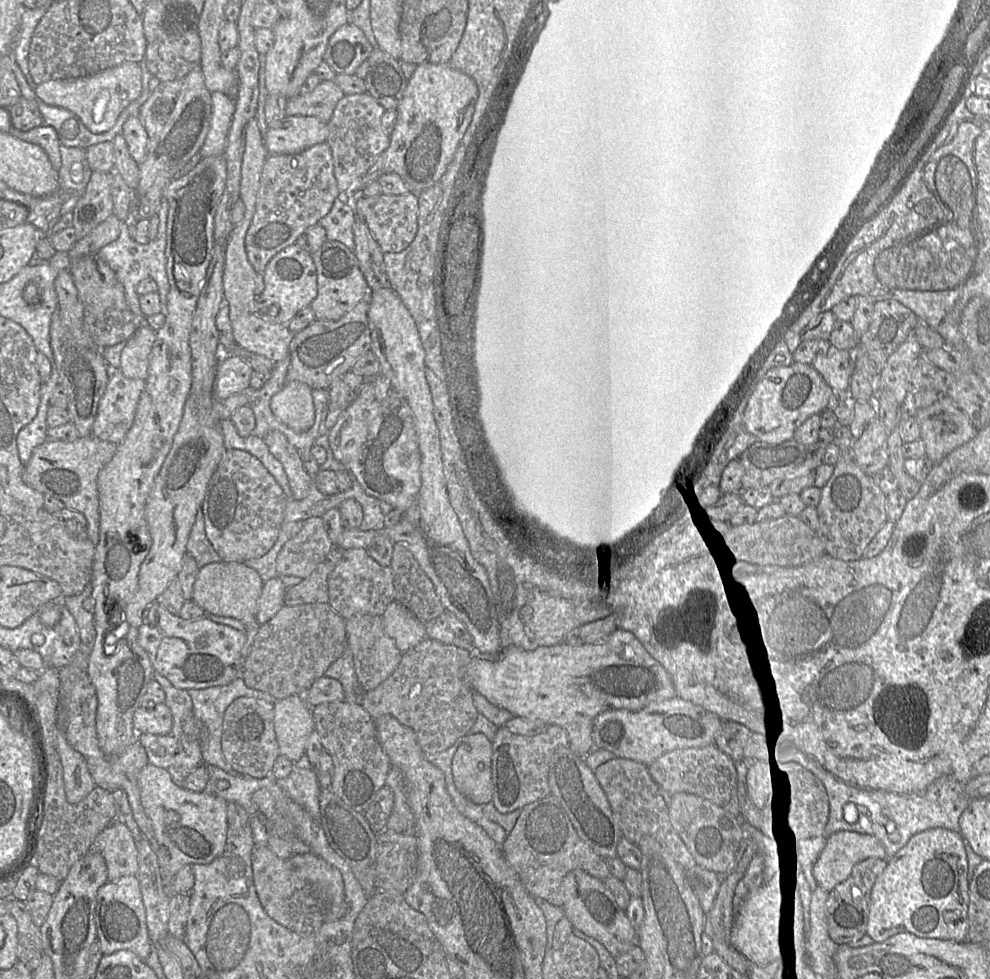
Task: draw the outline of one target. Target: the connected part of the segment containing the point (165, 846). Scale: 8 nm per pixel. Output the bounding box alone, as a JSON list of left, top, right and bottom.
[137,763,229,889]

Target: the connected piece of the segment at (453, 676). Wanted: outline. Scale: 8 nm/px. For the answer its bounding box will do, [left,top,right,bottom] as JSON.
[361,637,479,754]

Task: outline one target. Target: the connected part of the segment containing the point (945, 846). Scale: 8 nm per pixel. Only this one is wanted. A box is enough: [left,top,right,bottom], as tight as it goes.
[867,828,968,943]

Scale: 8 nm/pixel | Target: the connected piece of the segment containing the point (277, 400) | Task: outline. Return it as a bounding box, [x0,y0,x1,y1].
[270,381,315,432]

